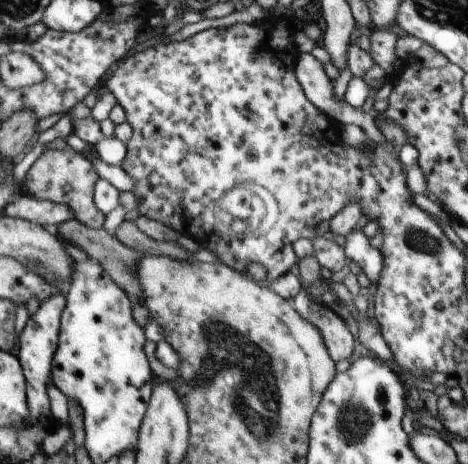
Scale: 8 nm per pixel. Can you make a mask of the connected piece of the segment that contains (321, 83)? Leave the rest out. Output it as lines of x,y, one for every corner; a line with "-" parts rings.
298,53
293,70
303,94
306,95
306,98
308,98
316,108
328,114
336,123
356,124
356,126
360,126
366,133
366,136
374,142
385,142
386,137
377,126
374,113
371,112
368,107
361,107
360,109
354,108
354,106
350,106
345,99
338,99
334,94
334,82
328,78
326,72
324,72
324,65
320,63
312,53

